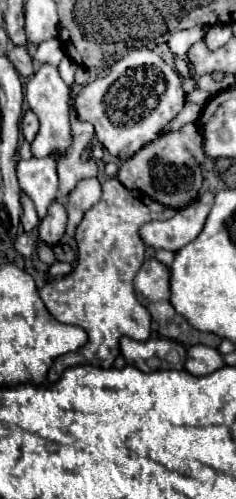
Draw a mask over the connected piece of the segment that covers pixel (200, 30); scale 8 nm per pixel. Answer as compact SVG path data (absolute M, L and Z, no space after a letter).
M196 25L196 27L190 27L190 29L184 29L184 31L178 31L176 35L172 35L172 39L168 41L168 47L174 55L178 57L184 57L190 49L192 43L196 43L198 39L202 39L206 35L206 27L204 25Z

